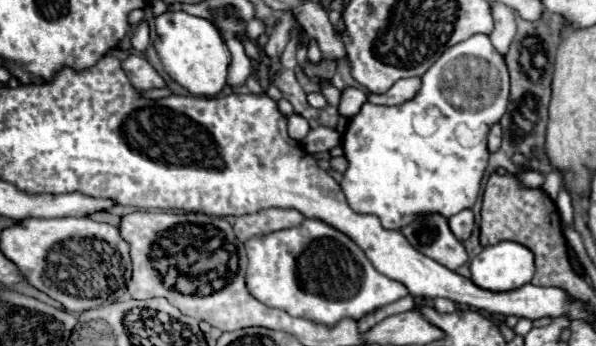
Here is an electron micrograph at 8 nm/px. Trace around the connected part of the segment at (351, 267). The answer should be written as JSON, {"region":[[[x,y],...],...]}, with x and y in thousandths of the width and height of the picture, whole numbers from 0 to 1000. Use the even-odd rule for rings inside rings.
{"region":[[[508,633],[508,645],[498,656],[421,685],[411,697],[411,725],[418,749],[414,835],[431,870],[445,876],[448,887],[475,893],[488,905],[488,916],[508,916],[549,945],[565,939],[579,916],[606,922],[609,910],[619,910],[629,893],[683,853],[683,829],[676,818],[643,801],[643,789],[622,766],[609,720],[602,720],[592,691],[539,633]]]}

